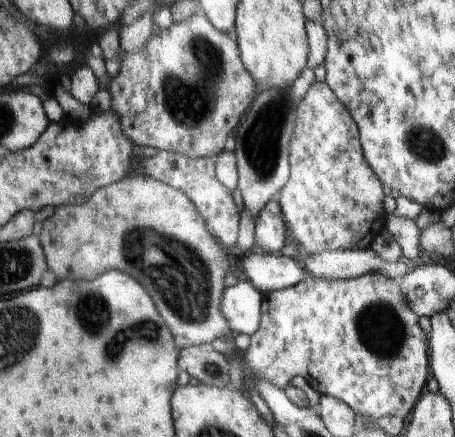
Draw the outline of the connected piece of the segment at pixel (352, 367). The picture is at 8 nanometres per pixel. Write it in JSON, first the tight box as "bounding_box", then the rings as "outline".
{"bounding_box":[245,272,430,417],"outline":[[[370,272],[351,280],[327,280],[306,274],[292,287],[263,296],[261,322],[251,335],[245,362],[258,381],[269,379],[286,388],[289,379],[302,376],[319,394],[334,396],[358,417],[398,416],[410,414],[417,399],[428,389],[430,359],[427,335],[418,324],[398,281],[382,272]]]}

